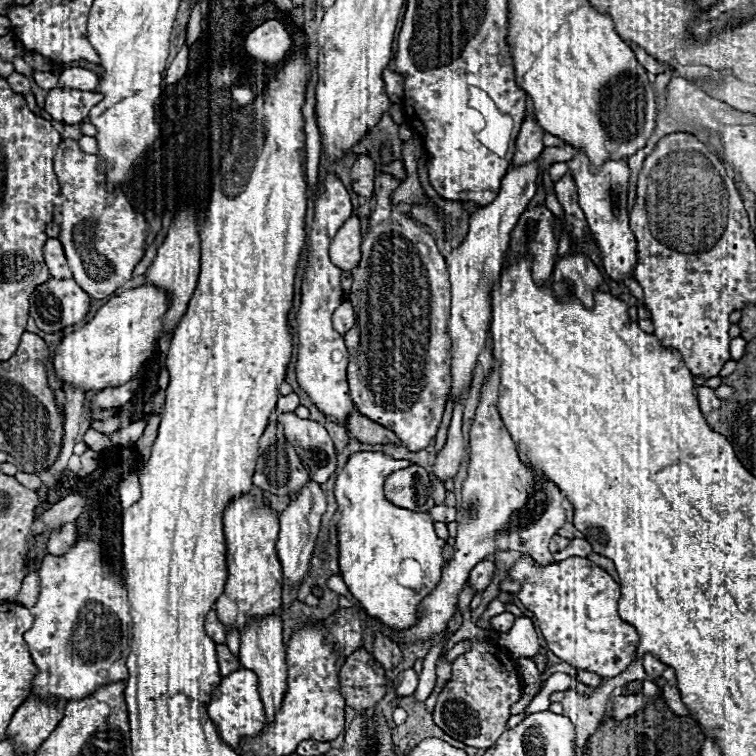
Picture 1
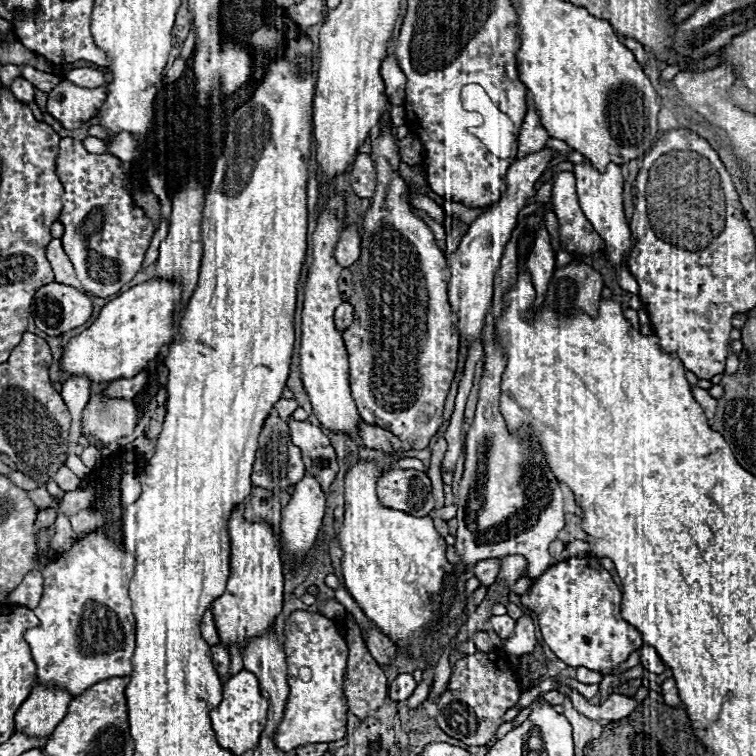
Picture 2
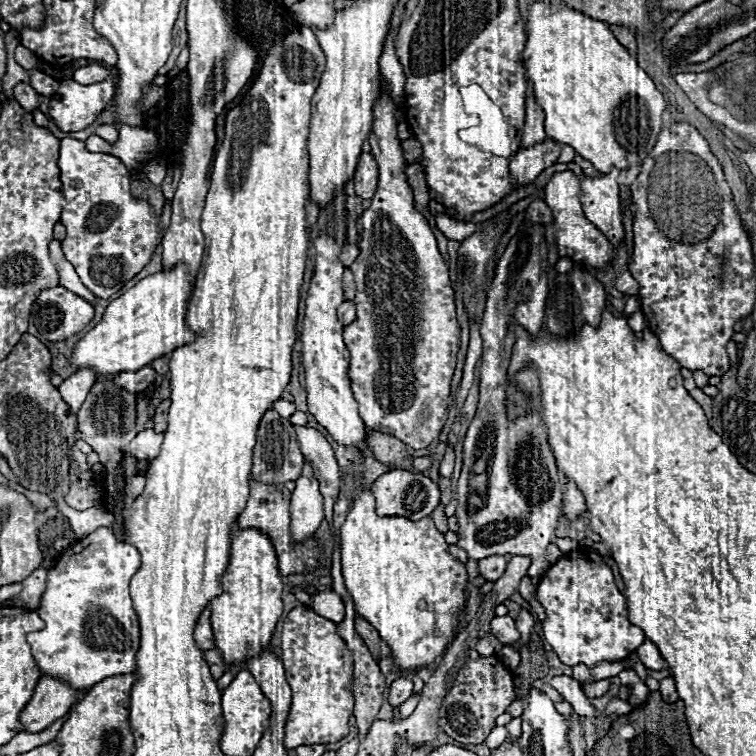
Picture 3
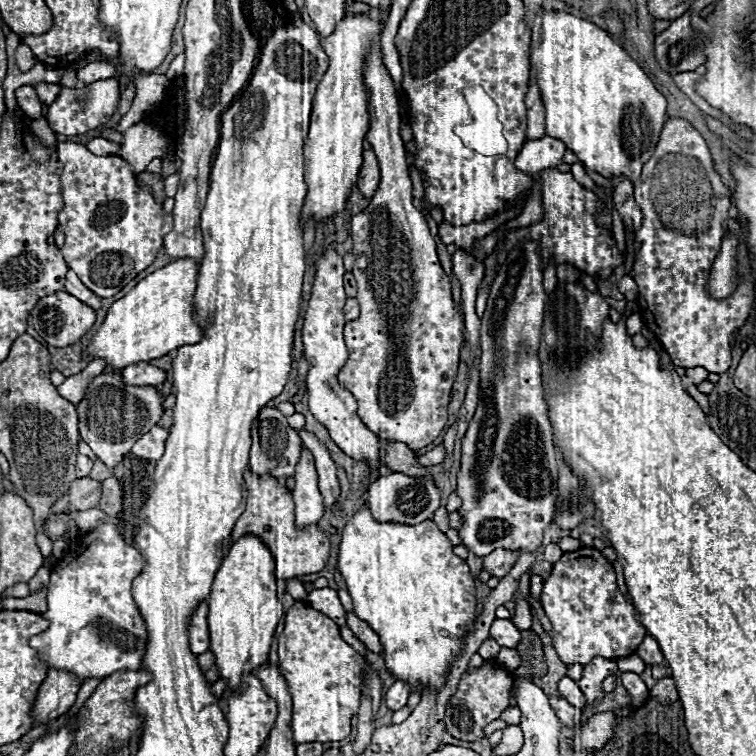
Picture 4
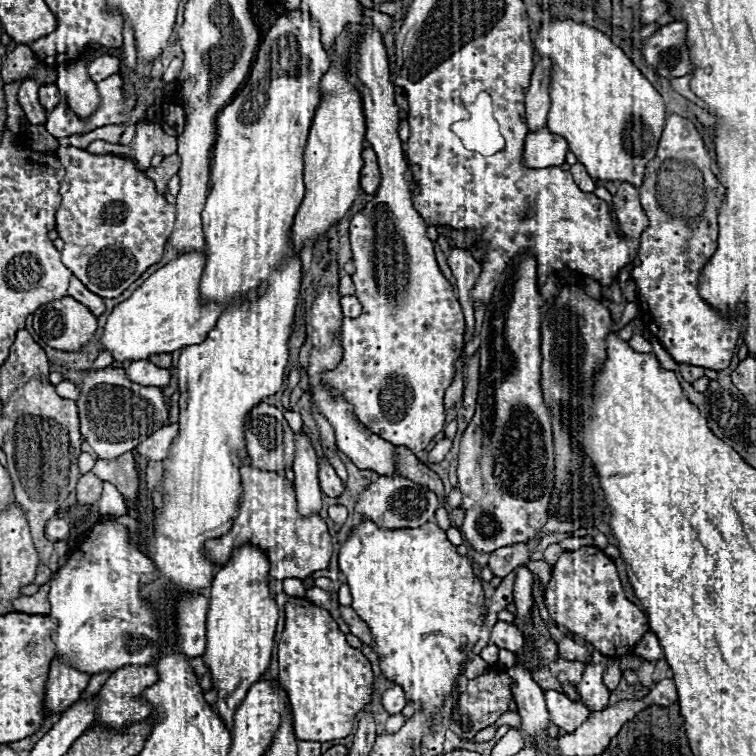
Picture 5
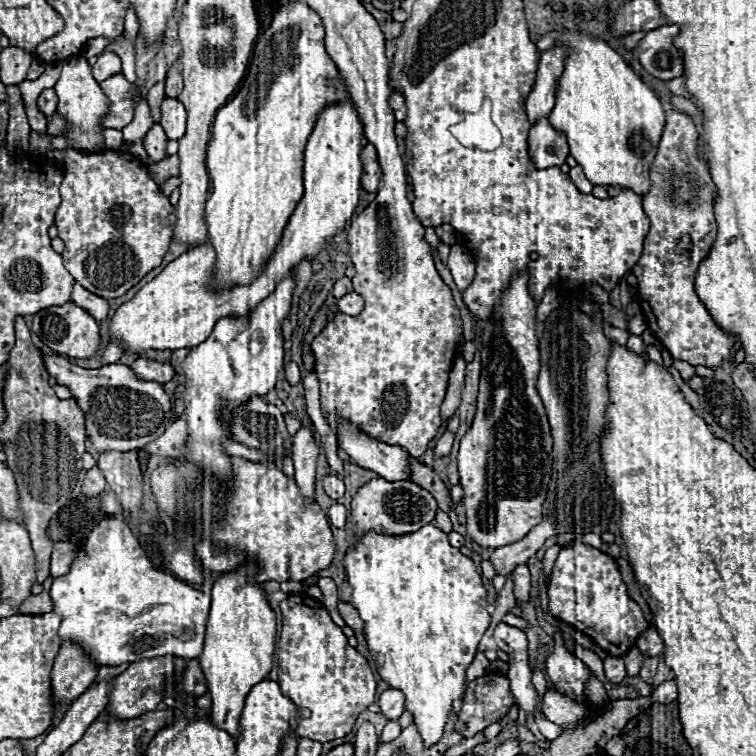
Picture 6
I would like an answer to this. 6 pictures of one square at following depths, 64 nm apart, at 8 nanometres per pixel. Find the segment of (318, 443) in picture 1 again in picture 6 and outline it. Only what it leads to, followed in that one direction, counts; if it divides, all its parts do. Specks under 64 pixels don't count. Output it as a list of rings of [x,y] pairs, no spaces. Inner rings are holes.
[[[326,474],[326,476],[322,478],[322,486],[324,486],[326,494],[328,494],[330,498],[334,498],[334,500],[338,500],[338,498],[344,496],[344,484],[342,484],[342,480],[340,480],[338,476],[334,476],[334,474]]]

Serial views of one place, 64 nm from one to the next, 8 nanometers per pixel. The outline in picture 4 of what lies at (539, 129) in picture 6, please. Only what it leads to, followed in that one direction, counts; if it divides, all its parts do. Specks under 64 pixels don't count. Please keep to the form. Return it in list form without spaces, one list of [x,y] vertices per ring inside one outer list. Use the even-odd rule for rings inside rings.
[[[542,136],[536,140],[524,142],[522,150],[518,152],[514,160],[514,166],[524,174],[536,174],[544,168],[562,164],[564,152],[566,152],[564,142],[560,142],[558,138]]]

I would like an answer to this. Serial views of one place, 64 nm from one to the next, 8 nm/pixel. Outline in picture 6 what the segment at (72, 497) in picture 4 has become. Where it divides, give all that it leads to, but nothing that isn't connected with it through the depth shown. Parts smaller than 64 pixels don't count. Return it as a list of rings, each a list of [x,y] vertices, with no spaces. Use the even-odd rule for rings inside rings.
[[[94,466],[92,470],[86,472],[86,476],[82,480],[82,496],[84,498],[94,498],[100,492],[104,492],[104,488],[106,488],[106,480],[104,480],[102,472],[98,470],[98,466]]]

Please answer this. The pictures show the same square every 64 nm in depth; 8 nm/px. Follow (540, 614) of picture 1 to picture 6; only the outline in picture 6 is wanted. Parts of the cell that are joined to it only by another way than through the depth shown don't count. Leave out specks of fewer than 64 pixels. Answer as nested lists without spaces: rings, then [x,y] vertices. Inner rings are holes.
[[[586,544],[560,550],[548,580],[548,610],[554,618],[590,636],[594,644],[610,656],[626,654],[636,644],[638,636],[650,628],[640,606],[628,598],[616,562],[608,554]]]

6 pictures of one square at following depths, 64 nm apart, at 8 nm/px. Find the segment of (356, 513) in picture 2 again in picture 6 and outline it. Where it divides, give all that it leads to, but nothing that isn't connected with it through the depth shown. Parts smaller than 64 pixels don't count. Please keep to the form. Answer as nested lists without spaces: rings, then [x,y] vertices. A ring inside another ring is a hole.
[[[432,524],[402,536],[370,530],[344,554],[342,566],[346,570],[346,580],[352,586],[350,604],[364,620],[364,634],[370,654],[376,660],[378,674],[390,686],[398,686],[398,690],[404,692],[406,710],[412,712],[414,724],[426,746],[438,742],[454,700],[462,700],[466,668],[472,664],[476,646],[490,626],[486,588],[480,572],[468,556],[448,544],[448,534]]]

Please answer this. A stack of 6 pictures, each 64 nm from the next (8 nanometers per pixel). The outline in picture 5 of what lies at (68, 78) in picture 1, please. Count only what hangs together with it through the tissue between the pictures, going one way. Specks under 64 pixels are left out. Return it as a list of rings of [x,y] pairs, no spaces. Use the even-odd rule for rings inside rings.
[[[100,56],[88,64],[88,76],[94,82],[100,82],[120,70],[120,60],[116,56]]]

